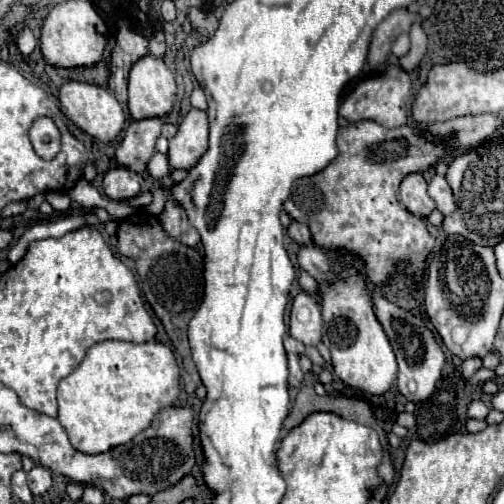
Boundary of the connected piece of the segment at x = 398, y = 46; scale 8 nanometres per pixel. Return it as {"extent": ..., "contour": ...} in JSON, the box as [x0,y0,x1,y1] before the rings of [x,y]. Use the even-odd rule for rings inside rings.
{"extent":[391,33,409,57],"contour":[[[403,33],[403,35],[397,37],[397,41],[395,41],[393,47],[391,47],[391,53],[393,53],[395,57],[403,57],[403,55],[409,53],[409,35],[407,35],[407,33]]]}

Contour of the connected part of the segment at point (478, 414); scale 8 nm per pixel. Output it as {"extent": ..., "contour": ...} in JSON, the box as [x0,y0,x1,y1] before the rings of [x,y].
{"extent":[467,401,489,419],"contour":[[[473,401],[473,403],[469,405],[469,411],[467,411],[467,415],[469,415],[471,419],[485,419],[487,413],[489,413],[489,407],[487,407],[483,401]]]}

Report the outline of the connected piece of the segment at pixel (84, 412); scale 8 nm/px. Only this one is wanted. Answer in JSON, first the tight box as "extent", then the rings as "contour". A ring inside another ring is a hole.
{"extent":[57,341,179,453],"contour":[[[101,341],[95,343],[81,365],[59,381],[57,387],[57,401],[59,401],[59,423],[69,435],[69,441],[73,447],[81,453],[105,453],[117,445],[123,445],[131,441],[137,433],[141,433],[145,427],[151,425],[157,411],[161,411],[167,405],[173,405],[179,397],[179,365],[175,361],[173,351],[159,343],[159,341],[147,341],[147,343],[129,343],[129,341]]]}

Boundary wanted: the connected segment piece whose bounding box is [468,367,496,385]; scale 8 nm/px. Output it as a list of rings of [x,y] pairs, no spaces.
[[[482,367],[470,379],[468,379],[468,382],[470,384],[477,385],[477,384],[482,384],[487,380],[492,380],[495,377],[496,374],[494,370]]]

